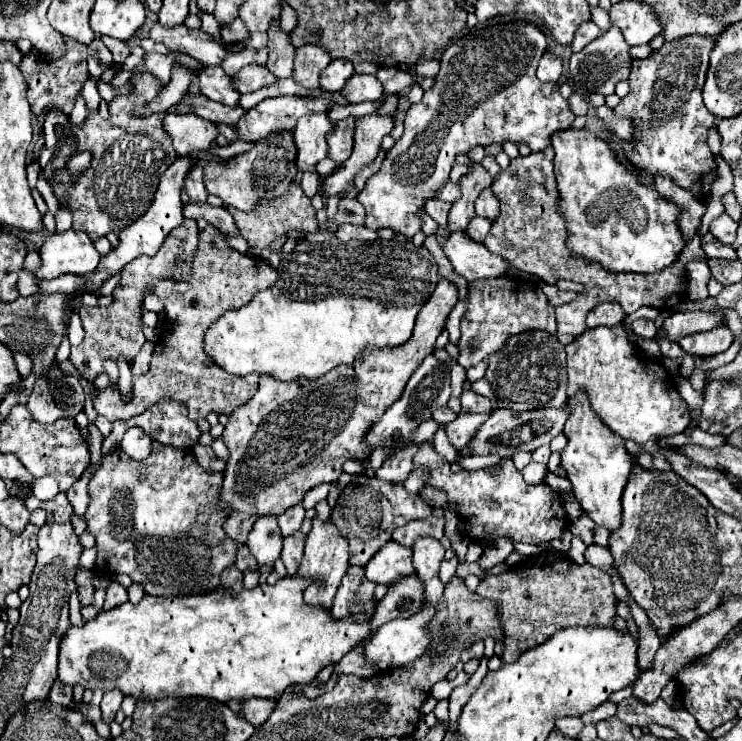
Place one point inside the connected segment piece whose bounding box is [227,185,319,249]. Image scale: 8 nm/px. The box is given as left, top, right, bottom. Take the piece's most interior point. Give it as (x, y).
(274, 219)

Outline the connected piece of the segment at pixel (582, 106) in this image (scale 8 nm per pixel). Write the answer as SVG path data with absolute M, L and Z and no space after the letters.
M573 93L569 99L569 107L571 107L571 111L575 113L575 115L585 115L587 113L587 107L589 107L589 103L581 97L581 95L577 95L577 93Z

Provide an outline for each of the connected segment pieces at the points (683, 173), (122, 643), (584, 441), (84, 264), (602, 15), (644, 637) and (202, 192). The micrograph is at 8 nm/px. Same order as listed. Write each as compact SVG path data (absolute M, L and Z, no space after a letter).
M683 37L665 43L659 51L651 53L645 59L633 59L631 73L629 73L631 93L623 97L621 103L613 109L615 115L633 121L633 141L625 141L617 137L617 133L607 125L603 127L603 135L619 143L631 167L639 169L641 175L647 175L649 179L655 179L657 175L669 175L681 189L693 193L695 199L707 199L715 179L719 177L717 163L707 145L707 133L715 121L715 115L709 109L705 109L701 99L705 73L709 67L709 51L713 49L715 39L717 37Z
M285 577L279 579L273 587L271 585L257 585L255 589L249 591L241 591L239 597L233 597L233 593L229 593L229 589L225 587L217 587L211 593L205 595L193 595L193 597L151 597L145 595L137 605L133 603L123 603L115 609L109 611L101 611L95 619L85 621L83 625L71 625L67 629L67 633L63 635L61 641L61 649L59 649L59 667L57 667L57 677L61 683L67 683L71 687L81 685L81 687L89 687L89 689L121 689L125 695L131 695L139 701L139 697L147 697L151 701L159 701L163 697L211 697L215 701L227 703L231 699L235 701L245 701L251 697L263 697L263 699L277 699L289 685L293 683L311 683L317 673L331 665L341 661L341 657L353 649L357 643L361 643L367 635L369 635L369 627L367 621L353 621L351 617L341 619L341 621L333 621L329 611L319 609L319 607L307 607L303 605L303 587L307 587L307 581L301 581L299 577Z
M583 389L567 401L567 409L569 417L563 429L567 445L561 451L561 467L567 471L567 479L571 481L573 493L581 501L585 513L597 525L613 531L621 523L621 493L631 475L633 457L629 457L625 449L625 441L619 435L611 433L607 427L603 427L603 423L597 419Z
M65 231L51 235L39 249L41 269L37 271L39 279L53 279L63 273L89 275L101 259L101 253L95 249L95 243L83 231Z
M591 7L591 19L593 19L593 23L597 23L597 27L605 33L607 29L611 29L611 21L609 21L609 13L605 11L605 9L601 9L601 7Z
M629 603L631 607L631 613L633 613L633 619L639 627L639 667L641 669L648 669L661 645L659 637L657 637L657 631L653 627L653 623L649 621L647 613L643 613L641 607L637 607L635 603Z
M203 163L195 165L189 171L185 185L183 185L181 199L183 199L183 203L191 203L191 201L205 203L207 201L207 189L205 189L205 183L203 183Z

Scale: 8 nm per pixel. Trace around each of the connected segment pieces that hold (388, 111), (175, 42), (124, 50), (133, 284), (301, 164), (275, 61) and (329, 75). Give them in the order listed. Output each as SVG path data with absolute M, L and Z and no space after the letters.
M390 95L383 101L383 105L381 105L381 107L379 107L375 113L383 113L383 115L395 115L397 105L399 105L399 95Z
M155 23L149 31L149 37L153 41L163 43L169 51L183 51L191 55L193 59L201 61L203 65L219 65L225 57L223 47L201 29L193 31L187 25L177 25L173 29L165 29L163 25Z
M101 37L101 41L103 41L105 47L113 53L115 65L117 65L117 67L123 65L123 63L125 63L123 59L129 55L129 47L127 47L127 43L123 43L123 41L119 41L119 39L111 39L111 37Z
M185 219L175 231L167 235L161 249L153 257L139 257L133 259L127 267L121 271L121 283L113 291L113 303L109 307L81 307L79 317L83 321L85 339L81 345L71 347L69 361L79 369L81 377L89 383L95 381L97 375L103 373L105 359L119 359L125 357L125 361L131 361L139 349L145 343L143 331L141 331L141 301L149 287L155 287L159 281L165 279L187 279L191 275L191 261L199 249L199 229L195 219Z
M305 115L305 117L301 117L297 121L297 127L291 131L291 135L293 135L293 143L297 147L297 169L299 171L313 173L315 167L317 167L317 163L327 157L329 145L327 145L327 139L325 137L327 137L327 133L331 129L333 129L333 125L329 123L327 115Z
M275 21L275 25L267 29L267 35L269 35L267 67L277 77L289 77L293 71L293 59L295 59L295 47L291 45L291 33L283 31L279 21Z
M333 59L327 69L323 69L321 73L321 87L323 91L329 91L329 93L335 93L335 91L341 91L345 81L355 73L353 69L353 63L347 61L347 59Z

